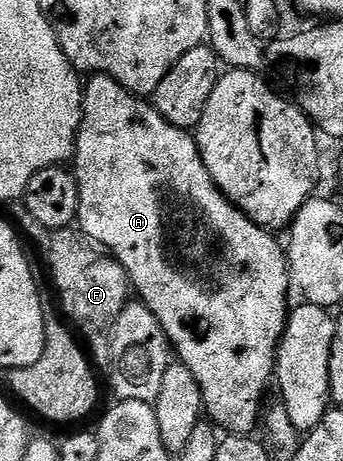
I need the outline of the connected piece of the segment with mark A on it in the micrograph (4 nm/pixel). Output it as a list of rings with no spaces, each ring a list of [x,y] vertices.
[[[107,74],[93,75],[85,83],[82,96],[82,127],[78,129],[78,145],[72,159],[72,166],[76,171],[80,192],[77,225],[91,240],[100,243],[113,257],[118,259],[118,263],[126,270],[126,275],[130,278],[137,297],[145,302],[148,309],[156,316],[156,320],[160,320],[177,361],[183,362],[192,372],[192,376],[196,376],[196,384],[200,384],[202,404],[209,421],[215,427],[223,426],[230,434],[249,435],[253,431],[250,429],[253,426],[255,429],[259,425],[260,408],[258,410],[258,405],[262,402],[262,393],[265,392],[266,385],[269,382],[271,385],[275,377],[275,354],[287,321],[286,297],[289,296],[290,290],[292,291],[292,279],[288,254],[283,243],[281,246],[274,239],[277,237],[271,231],[265,226],[257,226],[244,211],[239,210],[234,203],[225,198],[212,180],[208,168],[204,168],[204,160],[198,151],[197,141],[187,131],[164,120],[164,116],[160,116],[160,112],[145,97],[130,94]]]

